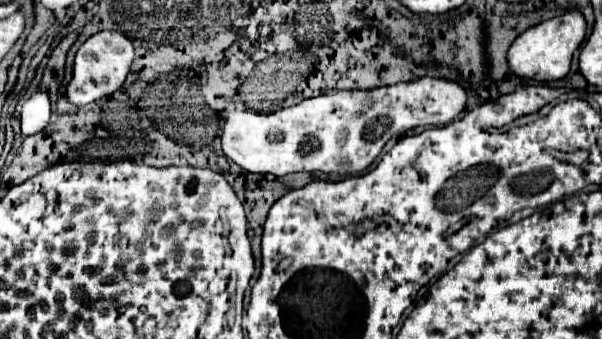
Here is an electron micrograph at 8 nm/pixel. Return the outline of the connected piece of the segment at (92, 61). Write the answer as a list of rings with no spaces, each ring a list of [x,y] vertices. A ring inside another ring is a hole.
[[[111,30],[93,34],[87,42],[83,42],[83,46],[79,48],[79,52],[75,56],[73,78],[67,86],[69,102],[73,102],[77,106],[85,106],[85,104],[91,104],[103,96],[113,94],[125,82],[131,62],[133,62],[133,46],[125,34],[111,32]]]

